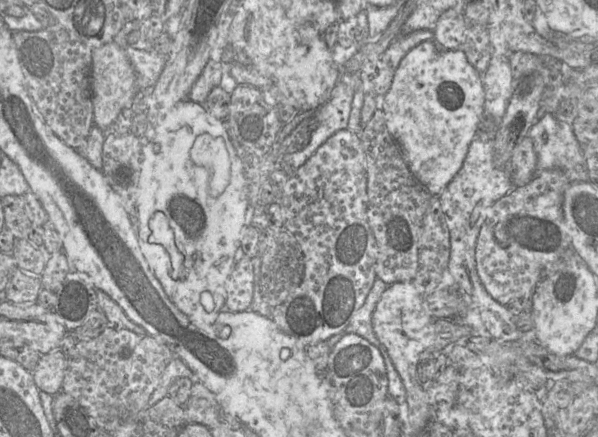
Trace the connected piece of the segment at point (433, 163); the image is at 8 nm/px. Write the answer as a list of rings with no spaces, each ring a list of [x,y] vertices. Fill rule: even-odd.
[[[424,41],[399,62],[381,111],[415,177],[432,196],[439,196],[461,170],[485,115],[483,75],[472,67],[462,51],[446,50],[436,41]]]

